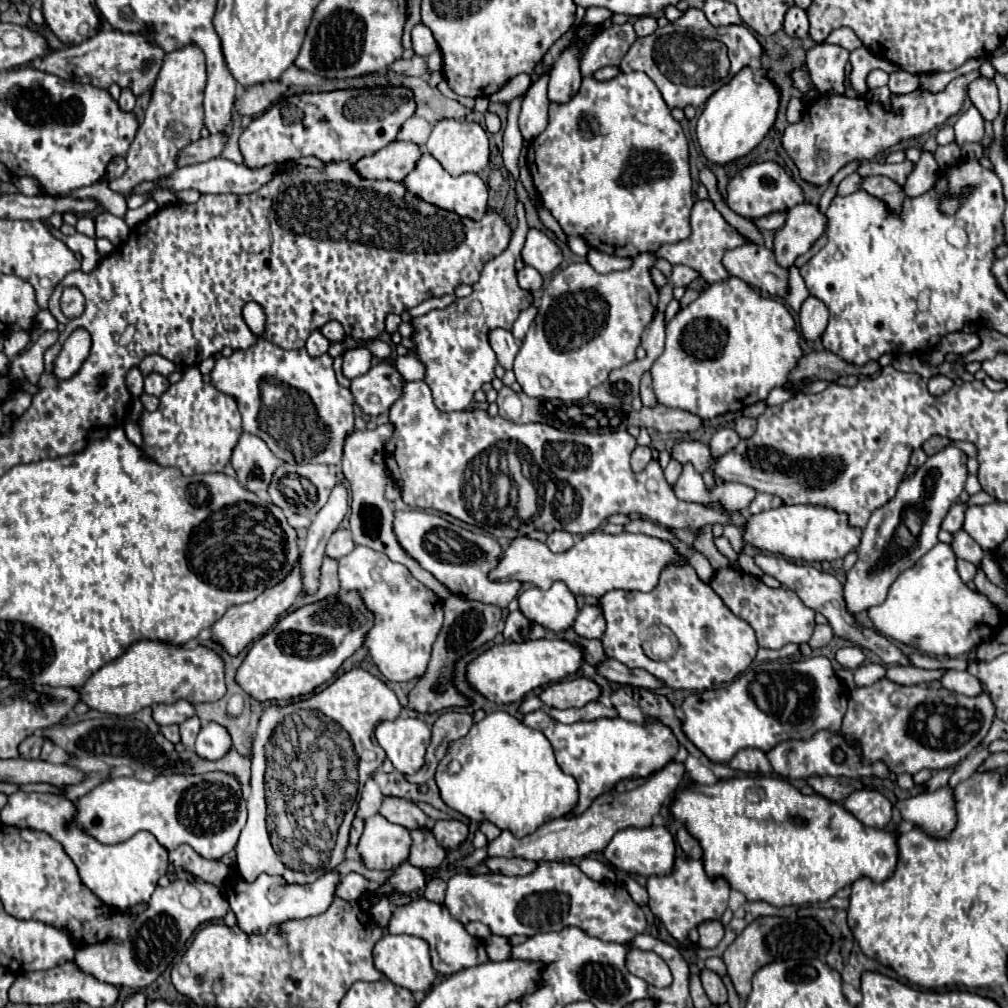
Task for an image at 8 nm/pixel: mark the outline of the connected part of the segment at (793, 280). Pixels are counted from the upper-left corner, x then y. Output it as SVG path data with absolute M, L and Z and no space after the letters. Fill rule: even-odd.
M796 265L788 267L788 291L786 291L786 297L784 297L786 303L788 303L794 311L798 311L800 305L802 305L802 301L809 296L810 293L808 289L806 289L806 285L804 285L804 279L800 277L798 267L796 267Z

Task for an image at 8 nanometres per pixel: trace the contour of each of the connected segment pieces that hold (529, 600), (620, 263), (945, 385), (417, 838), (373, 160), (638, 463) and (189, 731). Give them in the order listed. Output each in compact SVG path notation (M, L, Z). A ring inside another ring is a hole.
M556 581L548 591L528 587L518 595L518 603L526 619L542 625L554 635L562 635L570 629L578 615L576 599L562 581Z
M596 249L588 253L588 263L598 271L598 273L610 273L610 271L626 271L632 267L630 257L616 257L616 255L606 255Z
M938 375L938 377L932 377L932 379L928 381L928 391L930 391L932 395L942 395L942 393L946 393L952 385L954 385L952 379L948 379L948 377L944 377L944 375Z
M420 827L420 829L412 829L412 849L410 849L410 857L408 863L420 869L436 869L444 863L446 859L446 851L440 849L440 845L436 845L434 835L430 833L428 827Z
M392 141L384 149L358 159L354 169L362 179L402 181L412 171L412 165L416 165L420 155L422 153L416 143Z
M636 447L634 453L632 453L632 469L634 471L642 471L648 465L650 459L652 459L650 447Z
M190 717L188 721L184 721L180 725L180 737L182 737L180 741L182 741L182 745L184 747L192 747L198 731L200 731L200 719L198 717Z

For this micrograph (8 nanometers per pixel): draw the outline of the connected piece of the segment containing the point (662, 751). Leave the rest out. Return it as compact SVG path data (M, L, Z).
M538 709L524 715L522 723L546 735L560 769L578 781L580 797L576 807L566 813L566 817L582 815L598 795L614 789L616 783L624 779L644 779L654 771L660 771L678 753L678 741L670 727L666 727L660 719L652 717L642 723L630 723L626 719L616 717L564 725L554 721L544 709Z

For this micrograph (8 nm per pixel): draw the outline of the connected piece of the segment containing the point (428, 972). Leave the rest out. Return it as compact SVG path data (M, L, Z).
M386 933L374 947L374 965L378 971L382 971L392 983L416 993L416 991L426 991L432 987L436 979L436 971L430 963L430 949L428 943L420 937L412 935L392 935Z

